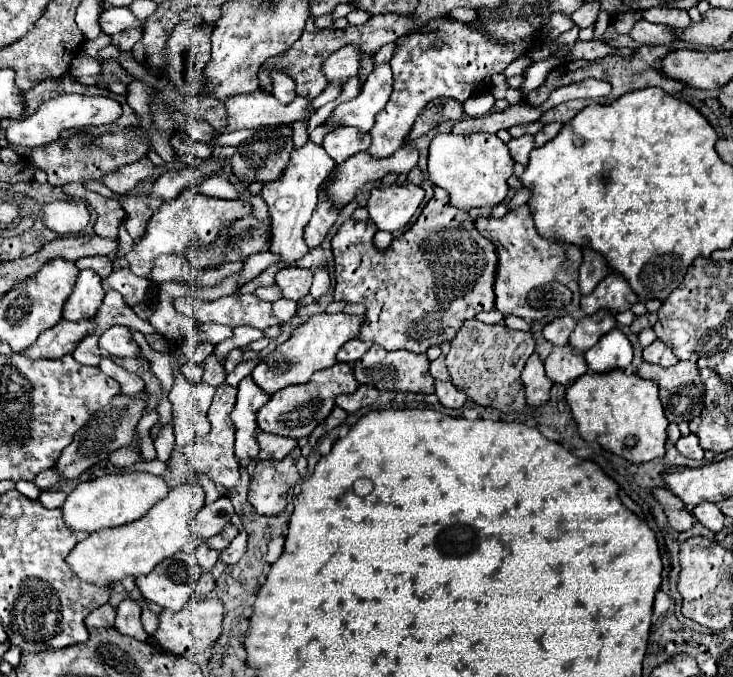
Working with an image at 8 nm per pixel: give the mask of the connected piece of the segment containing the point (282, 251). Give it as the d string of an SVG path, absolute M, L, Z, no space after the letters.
M307 140L307 144L303 144L301 148L291 150L291 160L283 170L283 174L275 182L263 186L261 196L265 198L273 220L273 244L270 251L279 256L276 263L281 262L284 265L297 263L308 253L309 249L305 240L301 238L301 232L309 222L309 216L313 214L313 208L317 204L317 190L325 182L325 178L333 172L333 168L335 164L327 156L323 146L317 146L311 140Z

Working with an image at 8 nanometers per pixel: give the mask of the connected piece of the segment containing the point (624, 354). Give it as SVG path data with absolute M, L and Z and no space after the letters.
M613 328L607 332L587 354L585 360L593 372L605 374L611 370L625 370L633 360L633 348L627 340L627 336Z

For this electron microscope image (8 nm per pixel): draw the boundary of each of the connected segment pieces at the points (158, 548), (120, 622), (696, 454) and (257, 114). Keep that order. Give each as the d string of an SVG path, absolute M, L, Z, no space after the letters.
M197 480L185 482L169 490L145 516L117 528L103 528L81 540L67 556L67 564L81 578L93 584L119 584L125 576L141 576L151 572L161 560L173 556L189 542L189 520L205 504L205 492Z
M125 598L119 606L117 606L117 618L115 618L115 628L125 634L131 636L135 640L145 642L149 638L149 634L143 630L141 626L141 602L133 600L133 598Z
M689 434L687 438L679 438L677 444L675 444L675 448L677 448L683 456L687 456L687 458L703 460L703 448L699 446L697 436L693 436L693 434Z
M257 90L245 96L229 96L225 100L225 120L227 128L223 132L233 132L241 128L261 128L277 124L293 124L303 118L309 108L309 98L297 96L291 104L277 102L275 96Z

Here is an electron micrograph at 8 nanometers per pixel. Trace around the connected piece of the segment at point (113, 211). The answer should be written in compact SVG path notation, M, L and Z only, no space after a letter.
M65 184L65 194L73 200L85 200L95 212L97 212L97 222L95 222L95 232L103 238L117 238L117 228L125 218L125 212L121 204L115 198L103 198L95 192L89 192L83 188L83 184Z

